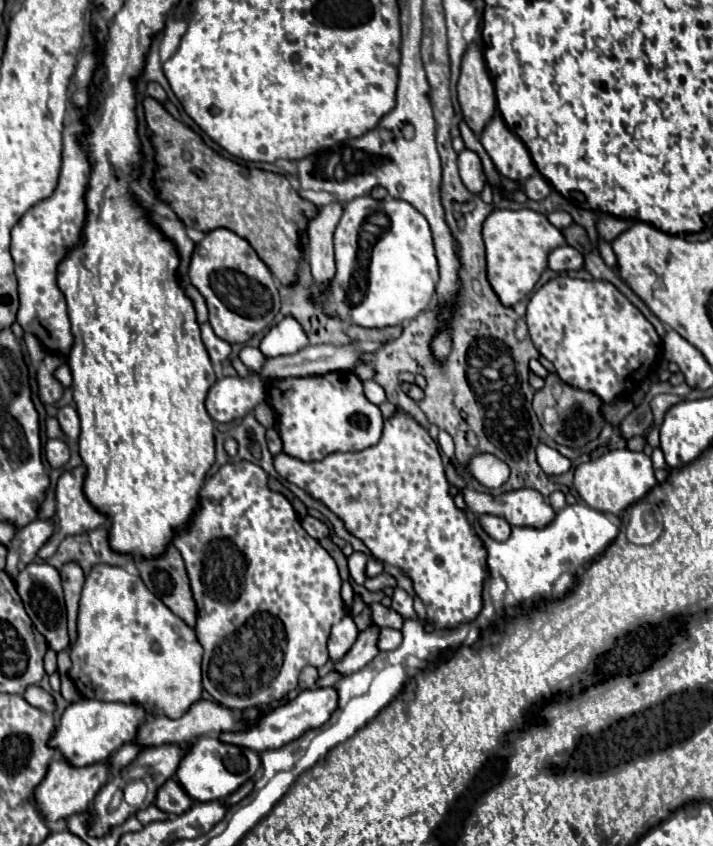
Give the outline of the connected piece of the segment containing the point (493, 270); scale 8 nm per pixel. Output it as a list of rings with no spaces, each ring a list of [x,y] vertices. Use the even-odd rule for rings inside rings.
[[[496,209],[484,221],[484,243],[486,243],[486,267],[488,267],[488,281],[492,289],[500,297],[504,305],[514,305],[524,299],[540,279],[542,271],[546,269],[546,257],[552,249],[566,243],[560,229],[556,229],[546,215],[518,209],[518,211],[504,211]]]

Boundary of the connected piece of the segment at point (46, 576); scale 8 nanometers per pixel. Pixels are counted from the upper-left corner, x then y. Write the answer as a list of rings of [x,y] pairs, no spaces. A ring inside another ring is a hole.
[[[30,563],[16,577],[16,589],[24,601],[24,607],[30,615],[32,623],[46,637],[48,647],[54,649],[56,653],[66,649],[70,641],[68,641],[68,633],[66,633],[66,607],[64,607],[60,573],[54,567],[50,567],[48,563]]]

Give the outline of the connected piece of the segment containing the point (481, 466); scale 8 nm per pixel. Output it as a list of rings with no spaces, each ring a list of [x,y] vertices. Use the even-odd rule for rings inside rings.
[[[478,455],[476,459],[472,459],[472,463],[468,465],[472,475],[486,487],[500,487],[510,471],[508,471],[508,465],[500,459],[496,459],[494,455]]]

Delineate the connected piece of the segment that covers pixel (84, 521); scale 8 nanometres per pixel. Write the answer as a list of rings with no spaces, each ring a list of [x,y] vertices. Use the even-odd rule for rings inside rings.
[[[74,467],[64,471],[58,479],[56,487],[56,517],[58,517],[58,533],[78,535],[90,529],[100,527],[106,521],[106,515],[100,513],[84,495],[84,479],[86,467]]]

